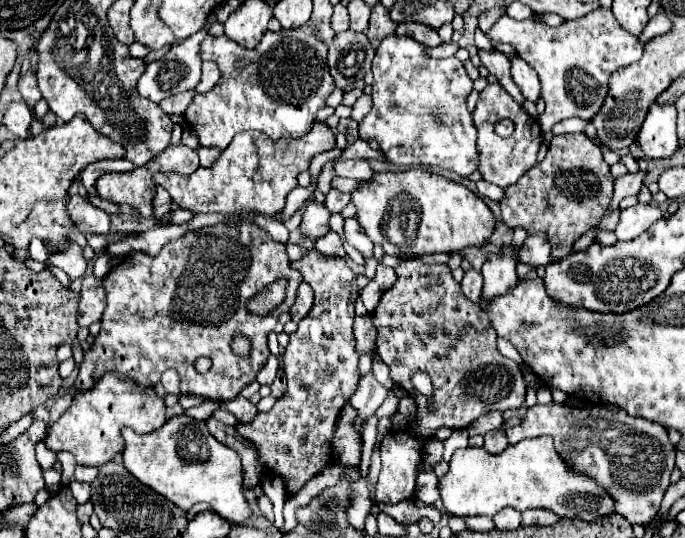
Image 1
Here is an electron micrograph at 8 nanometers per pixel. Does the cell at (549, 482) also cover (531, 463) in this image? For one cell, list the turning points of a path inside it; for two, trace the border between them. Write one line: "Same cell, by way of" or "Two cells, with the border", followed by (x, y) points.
Same cell, by way of (541, 473)

